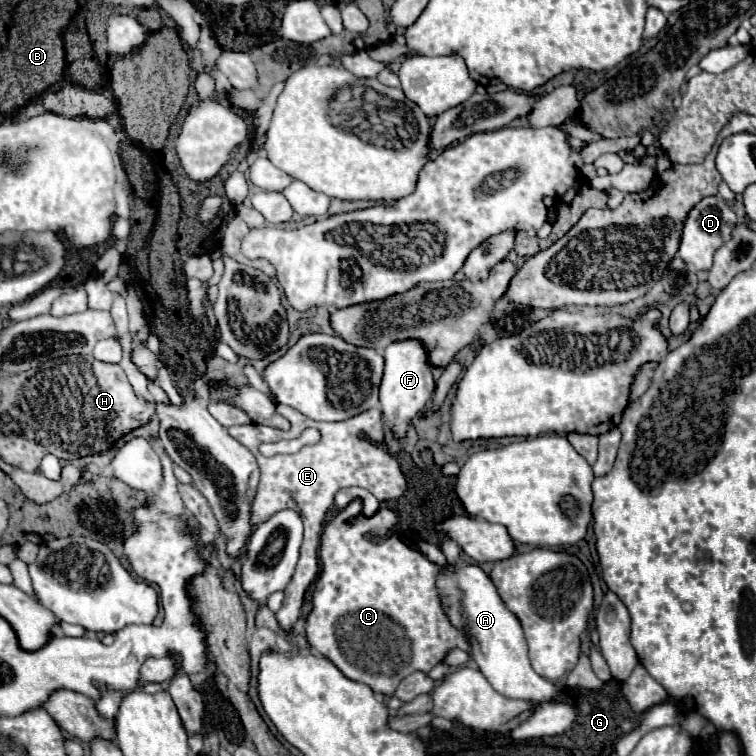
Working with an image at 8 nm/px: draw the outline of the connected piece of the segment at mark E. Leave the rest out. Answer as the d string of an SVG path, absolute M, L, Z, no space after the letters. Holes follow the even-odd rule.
M283 404L277 406L277 412L291 422L289 432L277 430L271 426L261 426L261 424L247 424L247 426L229 428L229 434L235 440L239 440L245 448L249 448L259 462L261 482L259 482L257 496L253 500L253 522L259 524L271 516L271 494L275 488L281 488L281 490L291 492L293 500L297 502L301 520L305 524L305 536L303 536L301 556L299 556L295 574L285 588L285 600L283 600L279 612L275 612L275 618L277 618L281 630L291 634L295 622L301 616L301 604L303 604L305 590L309 588L309 584L315 580L315 576L319 572L319 556L317 556L319 540L321 540L321 532L323 532L325 514L333 504L333 496L341 488L359 486L359 488L367 488L377 500L393 500L403 494L405 478L399 470L397 460L391 458L391 454L387 450L385 424L383 424L379 408L371 408L367 412L361 412L359 416L353 416L351 420L343 420L343 422L315 422L315 420L303 416L301 412L295 412L295 408L287 408ZM309 426L319 428L319 432L321 432L319 444L303 446L297 454L277 454L273 458L265 458L259 454L261 442L279 442L279 440L299 438L301 432ZM371 442L379 442L379 446L371 444Z

